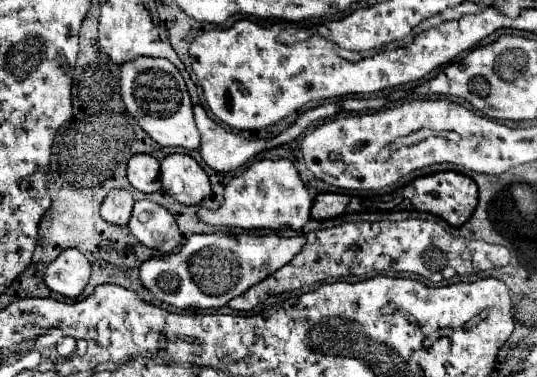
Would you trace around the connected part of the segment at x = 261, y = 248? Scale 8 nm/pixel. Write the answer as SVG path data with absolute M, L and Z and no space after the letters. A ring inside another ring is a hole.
M194 234L180 252L152 258L140 266L140 280L158 300L176 308L222 308L234 296L244 294L282 266L286 266L306 244L304 236L282 238L276 234Z

